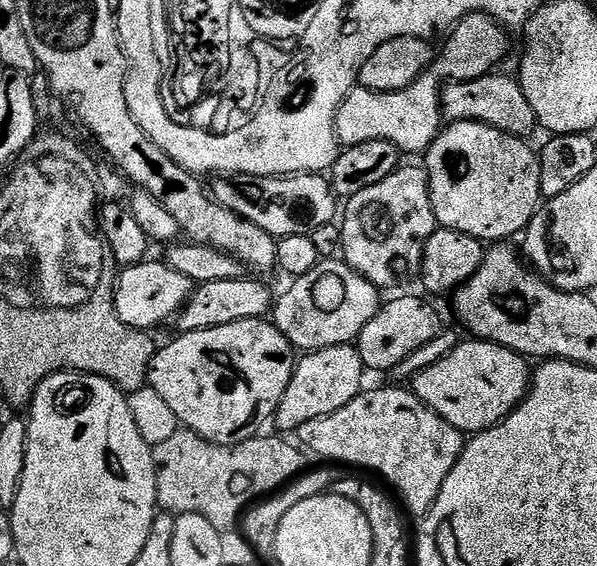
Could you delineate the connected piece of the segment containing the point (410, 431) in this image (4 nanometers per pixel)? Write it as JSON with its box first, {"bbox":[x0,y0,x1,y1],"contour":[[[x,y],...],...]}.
{"bbox":[297,386,465,518],"contour":[[[403,386],[386,387],[372,392],[364,390],[349,406],[305,422],[305,426],[299,428],[297,440],[308,453],[316,452],[339,464],[356,464],[359,468],[380,472],[399,491],[398,499],[405,508],[407,503],[406,511],[422,518],[433,502],[437,502],[437,494],[445,478],[449,478],[449,470],[453,470],[463,452],[465,436],[418,400],[414,391]]]}

